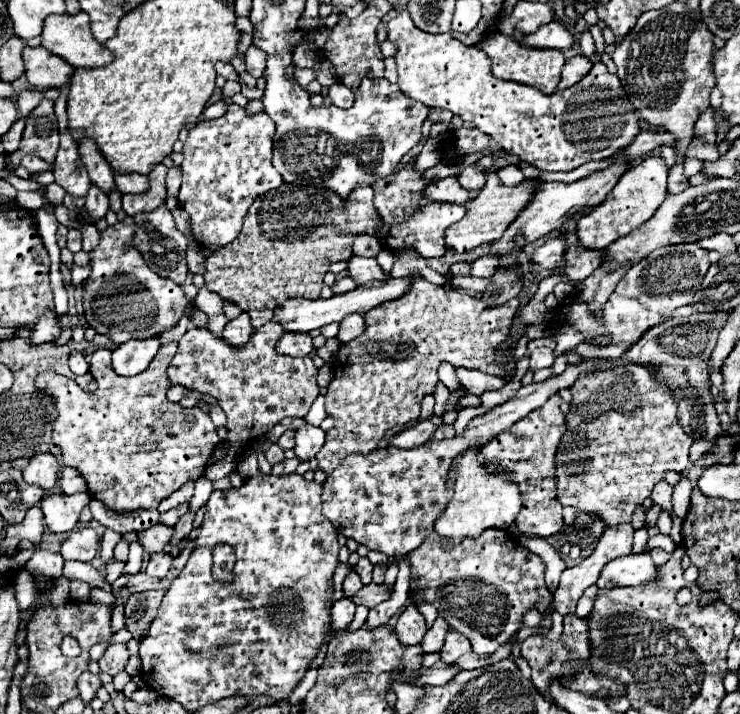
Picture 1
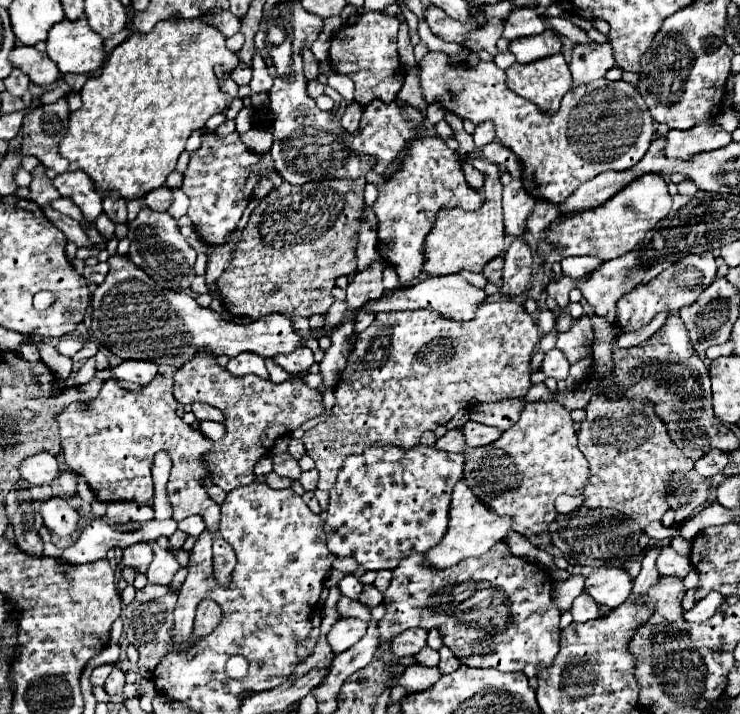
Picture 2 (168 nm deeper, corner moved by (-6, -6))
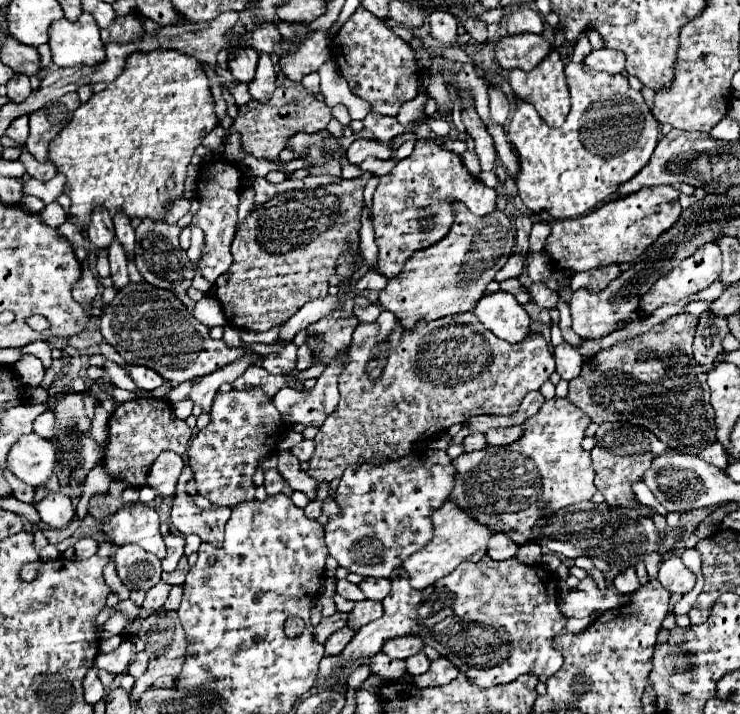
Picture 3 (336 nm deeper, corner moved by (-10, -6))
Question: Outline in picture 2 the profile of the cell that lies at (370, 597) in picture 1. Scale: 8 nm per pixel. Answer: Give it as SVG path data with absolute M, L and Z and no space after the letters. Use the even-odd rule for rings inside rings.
M342 597L340 603L338 603L338 609L340 609L340 615L344 617L356 617L356 619L362 619L362 621L370 621L372 619L372 611L368 605L362 605L360 601L350 601L348 597Z

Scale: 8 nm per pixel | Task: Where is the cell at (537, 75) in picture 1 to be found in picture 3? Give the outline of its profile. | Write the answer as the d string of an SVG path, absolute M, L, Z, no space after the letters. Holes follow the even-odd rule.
M552 51L532 71L512 69L510 71L510 87L516 93L516 99L534 105L536 111L538 111L538 115L550 127L560 127L564 123L564 119L568 115L568 109L570 109L570 97L568 97L568 87L566 87L566 77L564 77L564 63L562 63L558 51Z

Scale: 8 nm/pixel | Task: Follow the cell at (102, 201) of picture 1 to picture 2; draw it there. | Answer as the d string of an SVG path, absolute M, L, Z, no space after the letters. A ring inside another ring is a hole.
M102 213L102 215L94 221L94 227L96 227L106 239L110 239L110 237L114 235L114 223L106 217L106 213Z

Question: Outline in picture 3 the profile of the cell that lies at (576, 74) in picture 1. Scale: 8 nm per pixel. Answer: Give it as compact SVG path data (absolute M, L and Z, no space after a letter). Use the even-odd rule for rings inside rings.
M598 49L598 51L592 51L584 63L596 71L608 71L608 73L620 73L624 71L624 53L622 51L614 51L614 49Z

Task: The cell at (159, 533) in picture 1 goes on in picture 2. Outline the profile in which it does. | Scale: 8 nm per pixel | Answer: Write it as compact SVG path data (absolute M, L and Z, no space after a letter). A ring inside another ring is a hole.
M134 543L124 549L124 565L134 567L136 571L146 571L152 563L154 551L150 543Z

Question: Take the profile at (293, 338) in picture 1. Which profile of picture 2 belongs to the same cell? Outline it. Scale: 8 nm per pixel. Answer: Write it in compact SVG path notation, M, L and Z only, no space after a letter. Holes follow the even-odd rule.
M302 347L302 349L296 349L296 351L290 353L290 355L278 355L278 357L274 357L274 361L276 361L286 373L298 375L298 373L308 371L308 367L314 363L314 355L312 355L312 349Z

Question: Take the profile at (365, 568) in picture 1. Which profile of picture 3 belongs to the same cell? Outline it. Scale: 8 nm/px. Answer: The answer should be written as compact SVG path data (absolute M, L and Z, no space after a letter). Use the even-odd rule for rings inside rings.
M360 601L354 605L354 609L348 613L348 627L352 631L358 631L362 625L382 617L382 603L378 601Z

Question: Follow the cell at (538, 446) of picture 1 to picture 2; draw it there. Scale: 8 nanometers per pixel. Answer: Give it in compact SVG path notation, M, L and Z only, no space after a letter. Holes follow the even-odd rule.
M558 401L528 403L520 421L506 429L500 439L466 451L464 481L498 515L510 515L514 519L512 529L526 535L536 547L552 541L548 515L556 515L556 497L562 493L580 495L586 477L588 463L578 449L570 411L566 411Z

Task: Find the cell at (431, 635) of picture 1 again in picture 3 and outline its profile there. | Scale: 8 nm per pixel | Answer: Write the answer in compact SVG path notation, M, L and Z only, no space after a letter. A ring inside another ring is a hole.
M422 651L416 653L414 657L408 657L408 659L406 659L406 673L412 675L412 677L426 673L428 667L430 667L430 661L426 659L426 655L424 655Z

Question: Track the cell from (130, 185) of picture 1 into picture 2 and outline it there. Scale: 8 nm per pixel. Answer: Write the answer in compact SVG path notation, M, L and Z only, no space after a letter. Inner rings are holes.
M168 187L154 189L142 197L142 205L150 207L154 211L166 211L170 207L170 203L172 203L172 195L170 195Z

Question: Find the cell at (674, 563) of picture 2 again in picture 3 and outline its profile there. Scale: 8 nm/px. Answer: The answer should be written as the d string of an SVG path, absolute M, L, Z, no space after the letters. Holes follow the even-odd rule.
M670 555L664 559L660 571L658 571L658 581L670 591L670 593L688 593L696 585L696 575L682 563L680 557Z

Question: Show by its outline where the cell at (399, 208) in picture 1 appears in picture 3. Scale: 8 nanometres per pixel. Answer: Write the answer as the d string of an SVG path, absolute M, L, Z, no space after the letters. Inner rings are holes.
M418 139L412 155L398 161L388 175L380 177L380 185L374 193L372 215L378 245L378 273L386 279L396 277L398 269L402 269L414 251L432 247L446 237L454 223L454 207L450 203L462 202L474 215L486 217L494 211L494 199L496 191L470 175L460 155L446 151L438 143Z

